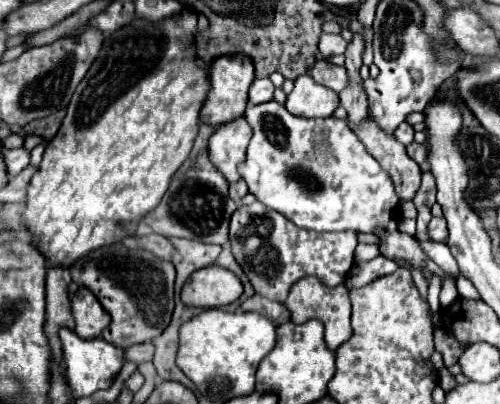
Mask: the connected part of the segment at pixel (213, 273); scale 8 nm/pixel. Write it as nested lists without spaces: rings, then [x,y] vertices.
[[[210,265],[192,273],[184,283],[180,299],[190,307],[224,307],[242,295],[240,279],[222,267]]]

